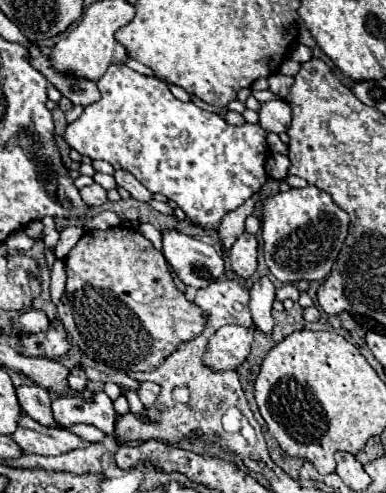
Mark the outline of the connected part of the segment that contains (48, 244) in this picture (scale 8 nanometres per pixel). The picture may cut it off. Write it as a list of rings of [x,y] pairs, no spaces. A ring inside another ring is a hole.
[[[45,217],[43,225],[45,225],[45,231],[43,231],[45,249],[53,249],[57,245],[57,241],[59,241],[59,229],[55,225],[55,219],[53,217]]]

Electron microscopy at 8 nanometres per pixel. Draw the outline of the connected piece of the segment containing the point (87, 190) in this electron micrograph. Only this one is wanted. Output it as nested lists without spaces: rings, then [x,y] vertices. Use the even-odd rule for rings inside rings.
[[[99,183],[83,187],[80,190],[80,196],[88,206],[103,205],[107,201],[107,191]]]

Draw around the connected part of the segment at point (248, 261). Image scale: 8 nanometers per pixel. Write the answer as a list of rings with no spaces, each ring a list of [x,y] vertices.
[[[247,231],[231,247],[231,265],[243,281],[247,281],[257,271],[257,247],[257,237]]]

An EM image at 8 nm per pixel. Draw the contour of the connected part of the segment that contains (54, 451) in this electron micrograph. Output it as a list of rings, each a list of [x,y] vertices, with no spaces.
[[[27,413],[21,415],[19,427],[9,437],[25,453],[37,453],[37,455],[61,455],[71,449],[89,445],[87,441],[69,433],[67,429],[51,429],[51,427],[39,425],[35,419],[27,417]]]

